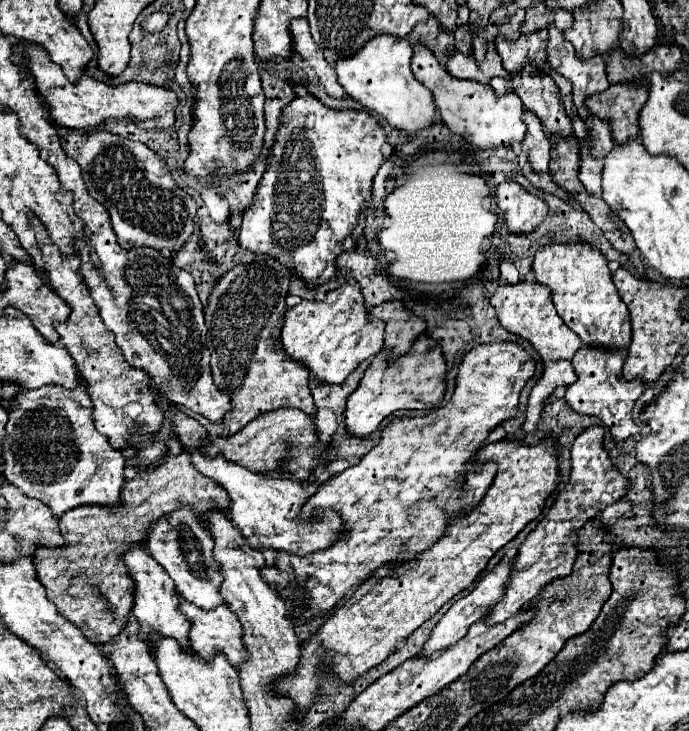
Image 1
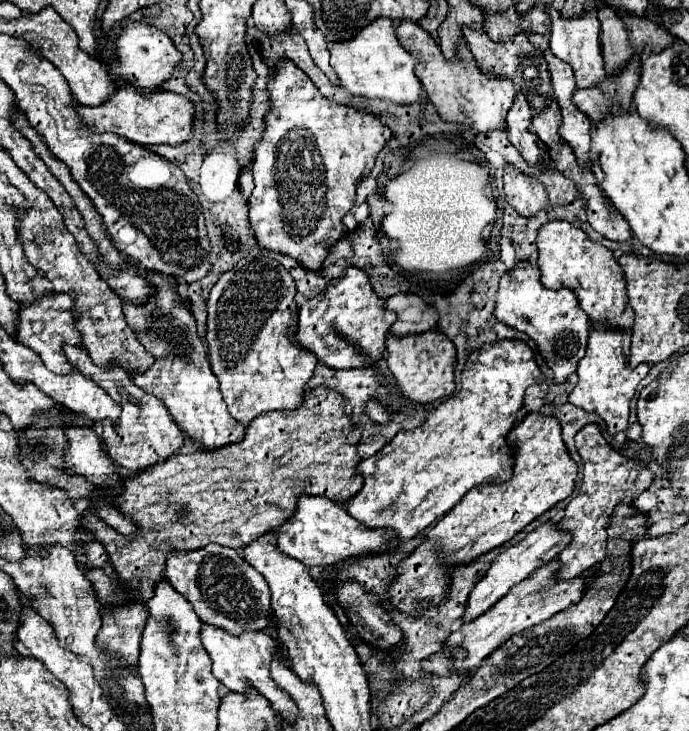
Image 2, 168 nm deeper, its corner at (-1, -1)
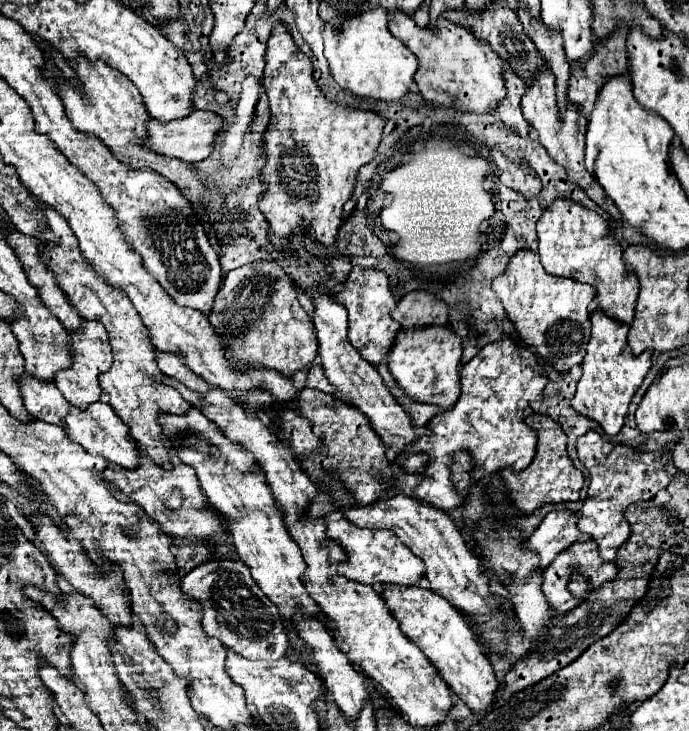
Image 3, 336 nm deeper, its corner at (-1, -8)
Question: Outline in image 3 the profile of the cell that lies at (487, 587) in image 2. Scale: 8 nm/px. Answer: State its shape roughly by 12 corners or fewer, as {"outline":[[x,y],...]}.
{"outline":[[548,512],[524,546],[542,568],[570,544],[590,540],[578,512]]}

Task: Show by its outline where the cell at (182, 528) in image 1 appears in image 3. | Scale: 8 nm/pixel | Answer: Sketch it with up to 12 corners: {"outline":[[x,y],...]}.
{"outline":[[242,560],[182,578],[208,636],[250,660],[288,650],[278,608]]}

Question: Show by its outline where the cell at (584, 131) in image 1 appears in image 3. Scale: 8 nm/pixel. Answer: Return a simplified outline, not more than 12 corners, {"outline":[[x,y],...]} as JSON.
{"outline":[[518,8],[518,18],[556,78],[560,112],[568,102],[570,64],[562,36]]}

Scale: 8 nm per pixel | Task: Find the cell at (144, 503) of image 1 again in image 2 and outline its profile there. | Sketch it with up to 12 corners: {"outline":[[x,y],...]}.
{"outline":[[328,387],[246,437],[124,479],[110,529],[82,529],[116,577],[148,601],[172,549],[242,549],[298,497],[358,493],[352,421]]}

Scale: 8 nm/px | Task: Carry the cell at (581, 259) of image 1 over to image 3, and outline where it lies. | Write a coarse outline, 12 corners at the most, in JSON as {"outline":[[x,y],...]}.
{"outline":[[554,200],[538,220],[546,272],[596,288],[630,324],[638,278],[608,222]]}

